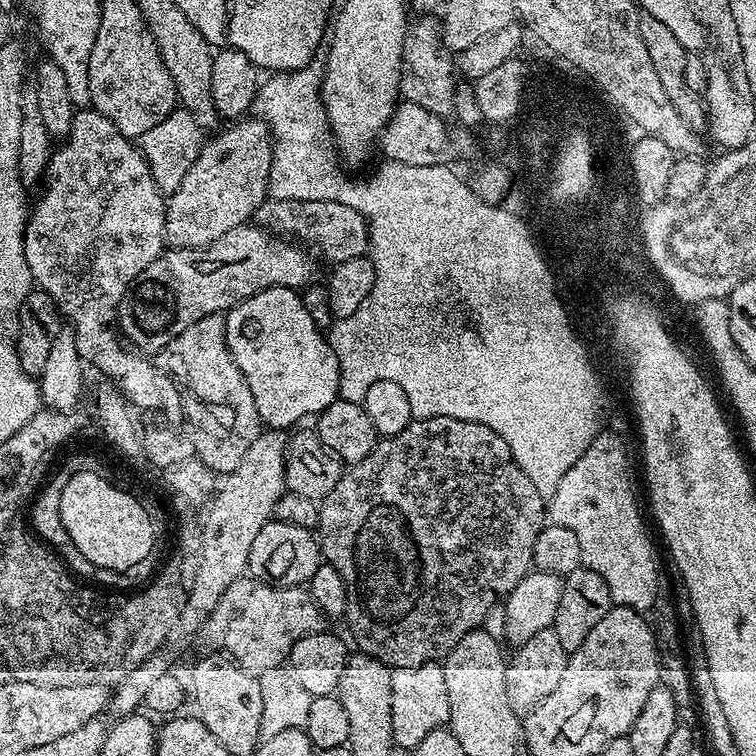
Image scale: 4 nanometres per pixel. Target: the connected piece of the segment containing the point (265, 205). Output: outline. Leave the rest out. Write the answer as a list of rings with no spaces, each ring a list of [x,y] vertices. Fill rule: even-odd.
[[[266,198],[258,206],[254,220],[267,232],[285,237],[299,244],[313,257],[321,261],[324,259],[328,266],[358,258],[368,251],[368,221],[358,210],[354,210],[354,206],[346,206],[342,202],[302,202]]]

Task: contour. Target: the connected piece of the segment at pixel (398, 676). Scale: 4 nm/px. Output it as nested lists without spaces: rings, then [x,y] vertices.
[[[433,662],[413,668],[394,668],[392,687],[392,743],[397,749],[411,750],[434,730],[445,727],[450,718],[450,697],[446,695],[443,663]]]

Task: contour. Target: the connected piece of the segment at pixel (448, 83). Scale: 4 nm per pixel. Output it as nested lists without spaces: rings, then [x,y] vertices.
[[[420,18],[409,23],[408,33],[404,36],[404,67],[400,73],[400,96],[430,110],[441,118],[451,117],[452,107],[458,103],[456,86],[457,73],[454,71],[454,60],[447,51],[442,50],[442,28],[432,18]]]

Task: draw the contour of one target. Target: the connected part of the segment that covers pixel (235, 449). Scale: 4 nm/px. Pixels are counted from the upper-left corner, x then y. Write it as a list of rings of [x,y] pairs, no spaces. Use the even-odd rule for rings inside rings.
[[[207,316],[194,322],[194,326],[186,326],[186,330],[178,334],[178,338],[174,338],[165,348],[155,353],[154,363],[165,376],[175,383],[177,380],[202,403],[233,412],[232,420],[214,421],[212,428],[216,432],[202,433],[200,440],[198,436],[194,444],[195,459],[201,460],[213,474],[233,472],[242,454],[250,450],[250,442],[260,436],[262,425],[258,418],[258,406],[254,406],[254,394],[250,394],[250,386],[246,386],[246,378],[242,370],[238,370],[228,349],[224,316]]]

